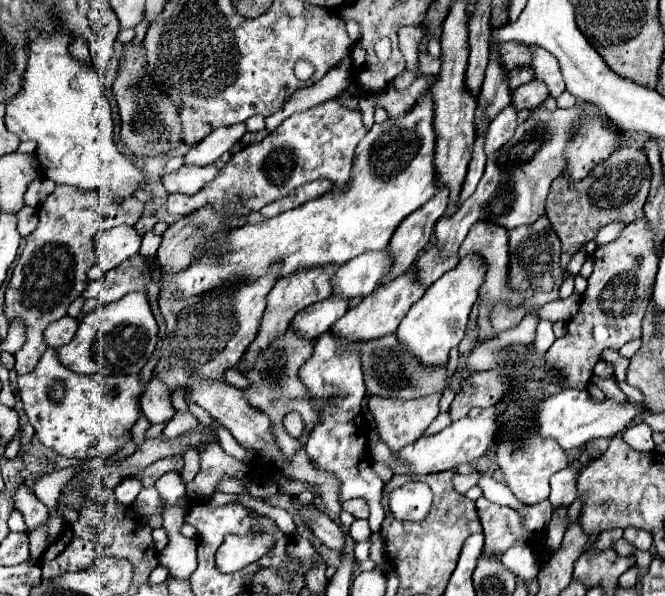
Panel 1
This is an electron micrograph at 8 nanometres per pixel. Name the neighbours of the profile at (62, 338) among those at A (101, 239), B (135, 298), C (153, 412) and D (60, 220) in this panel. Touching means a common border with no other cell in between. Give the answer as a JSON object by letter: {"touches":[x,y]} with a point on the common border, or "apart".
{"A":"apart","B":{"touches":[71,338]},"C":"apart","D":{"touches":[46,327]}}

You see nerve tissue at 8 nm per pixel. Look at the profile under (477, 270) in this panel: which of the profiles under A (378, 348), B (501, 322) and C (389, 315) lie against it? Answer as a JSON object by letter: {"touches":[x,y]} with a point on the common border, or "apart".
{"A":{"touches":[416,355]},"B":"apart","C":{"touches":[409,309]}}

